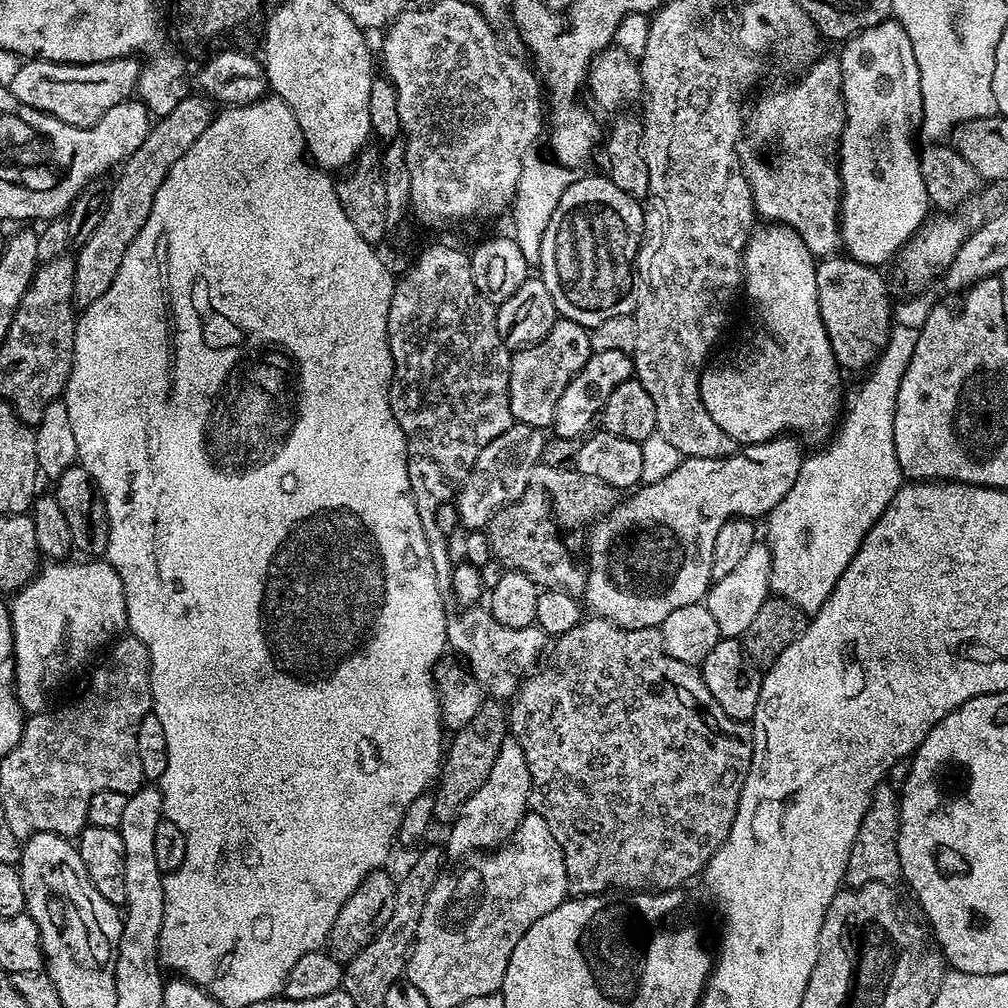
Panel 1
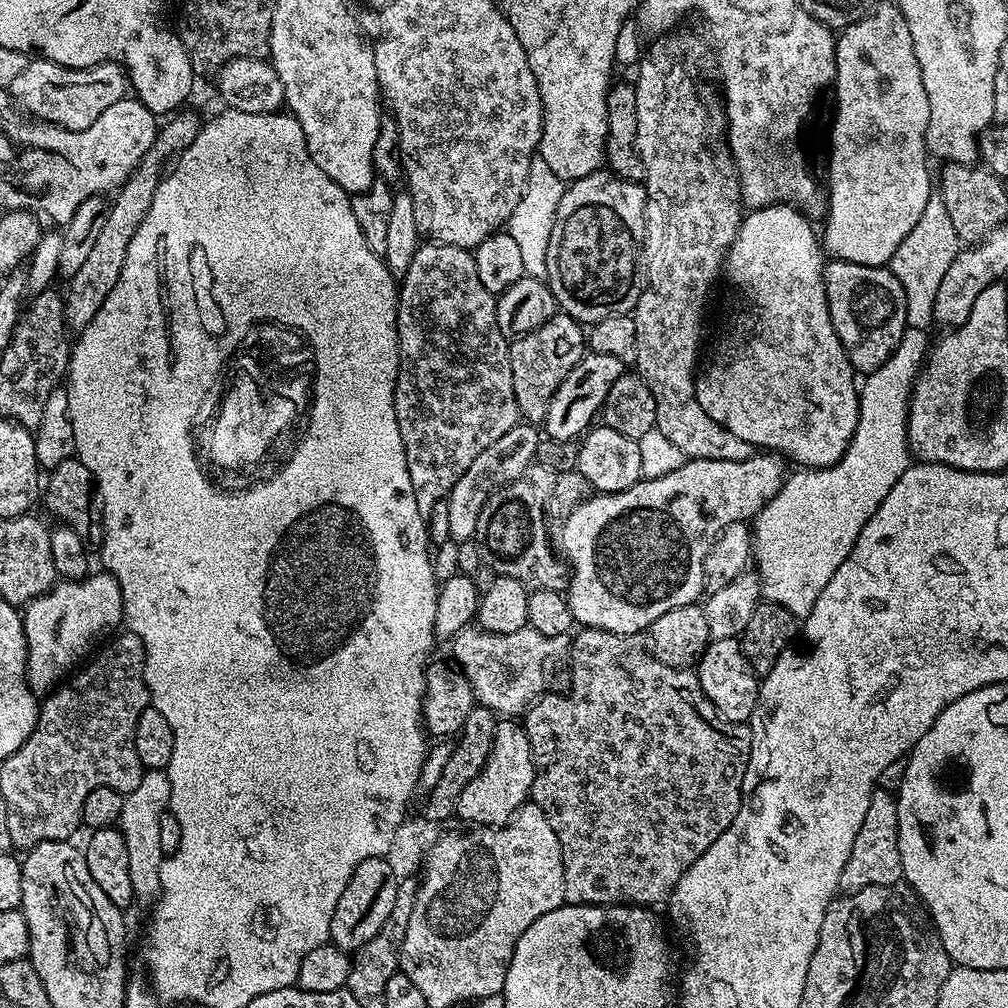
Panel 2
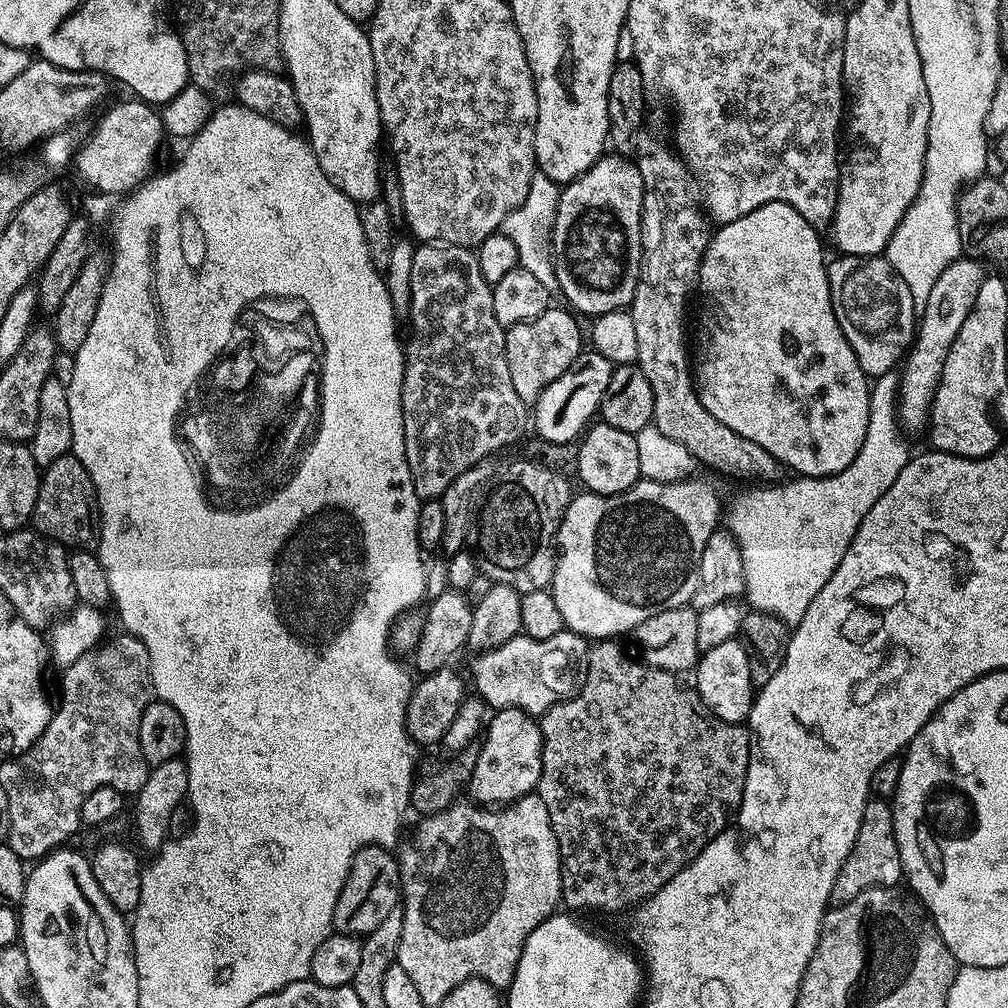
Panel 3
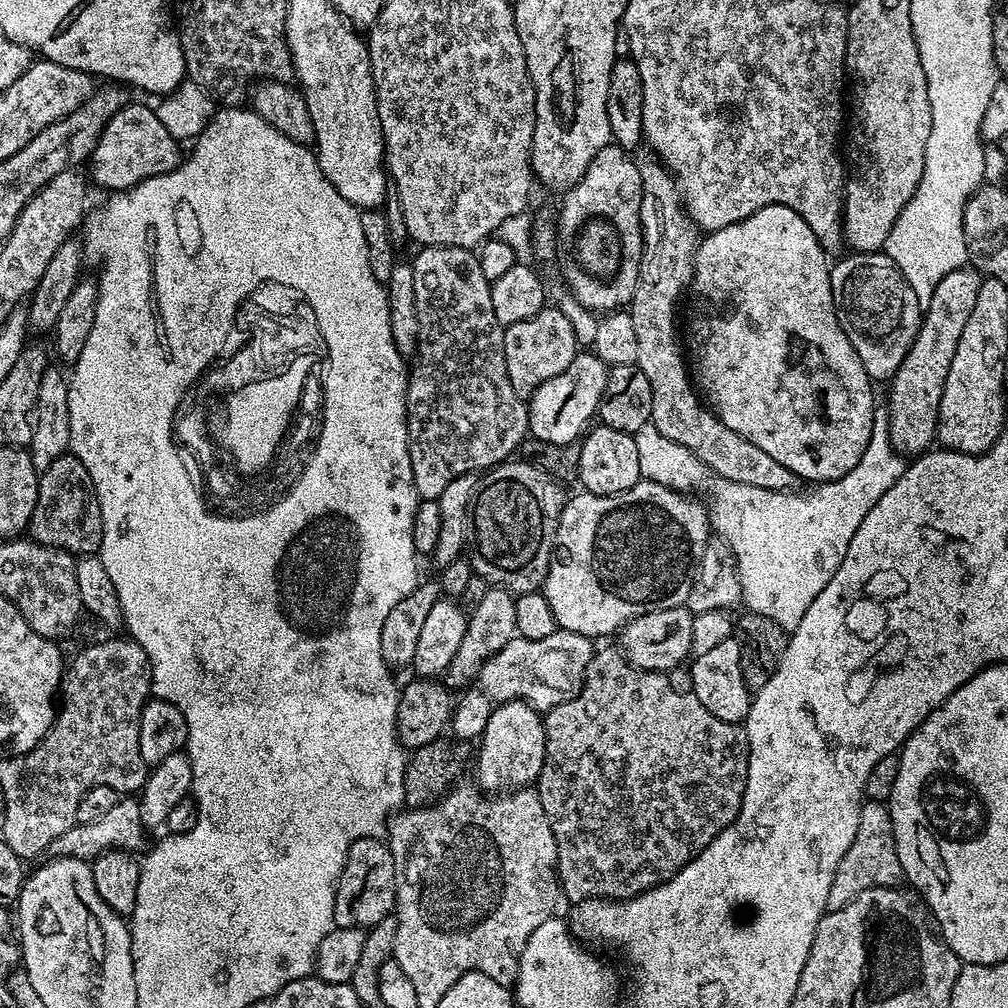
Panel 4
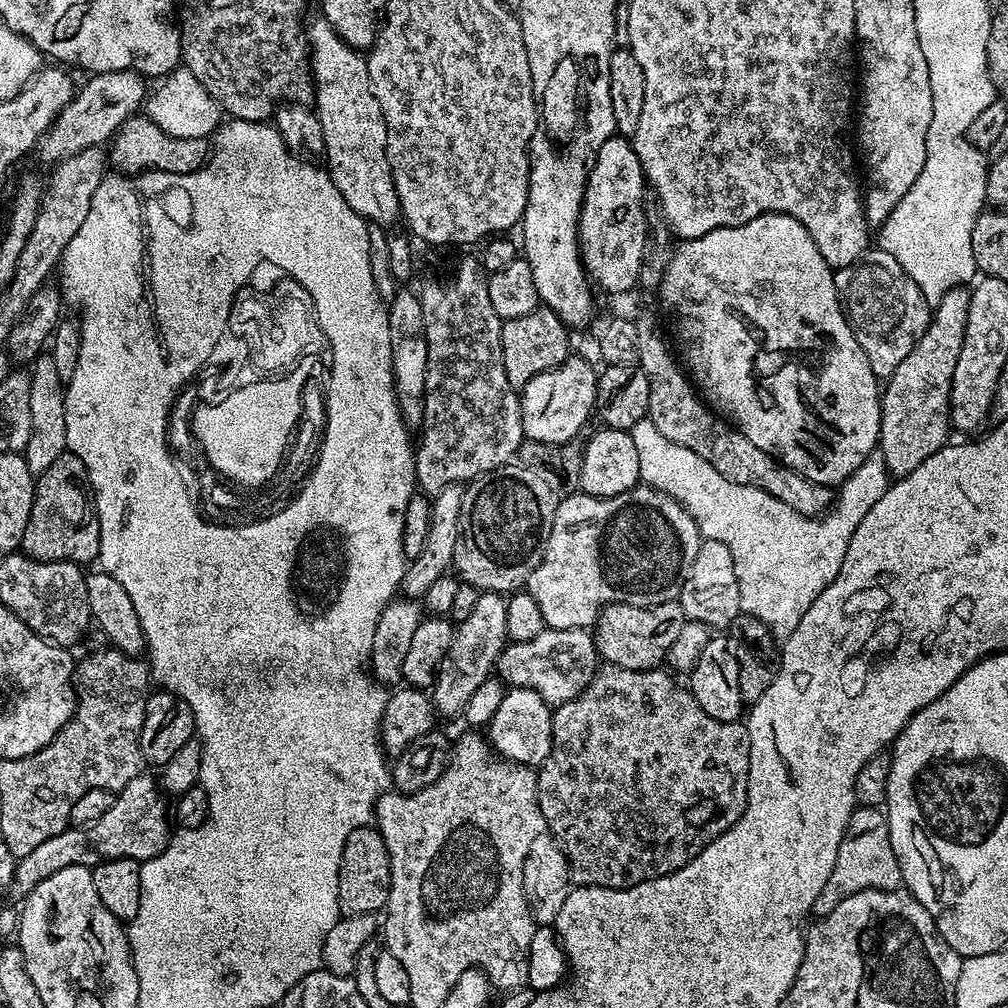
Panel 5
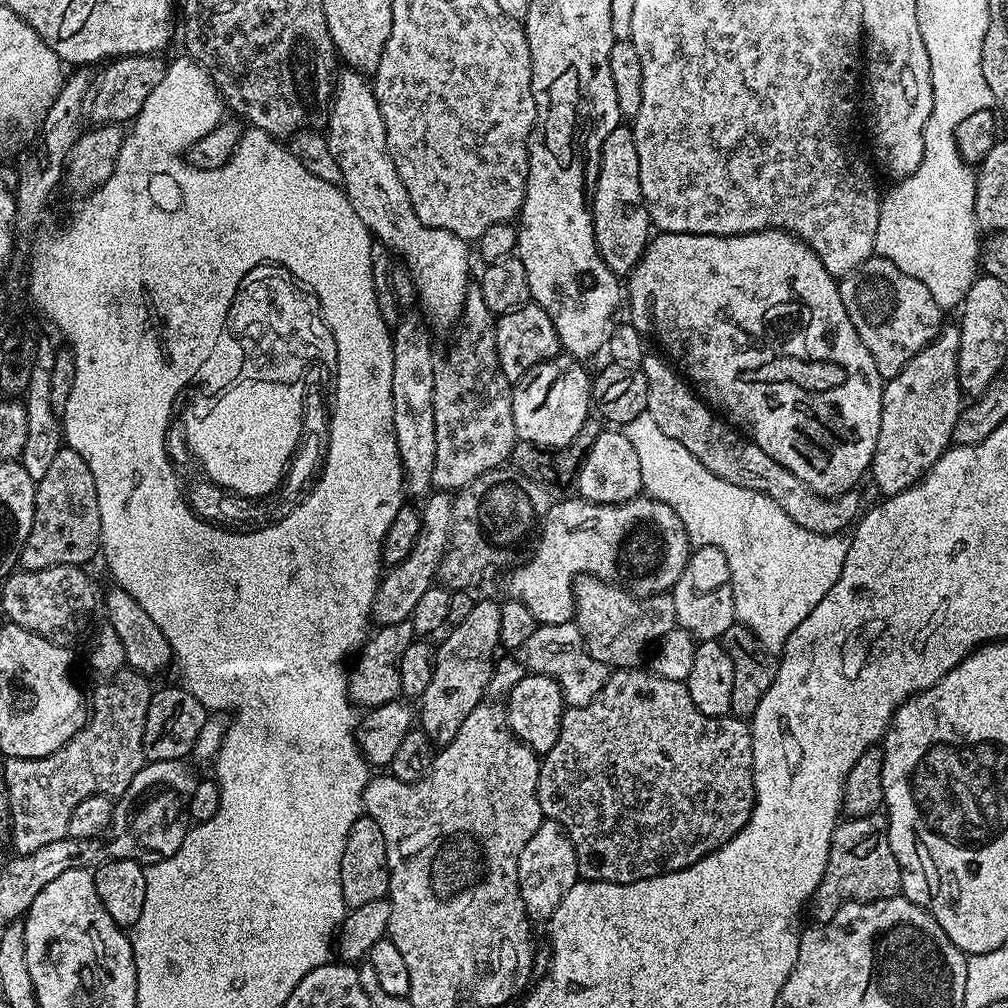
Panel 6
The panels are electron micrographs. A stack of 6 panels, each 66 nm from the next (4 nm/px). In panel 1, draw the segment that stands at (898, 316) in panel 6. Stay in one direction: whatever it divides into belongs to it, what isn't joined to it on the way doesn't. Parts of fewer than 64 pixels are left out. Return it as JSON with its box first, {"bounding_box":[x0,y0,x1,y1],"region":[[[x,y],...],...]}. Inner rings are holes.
{"bounding_box":[817,254,894,369],"region":[[[840,254],[817,263],[818,306],[836,363],[841,369],[867,369],[884,349],[893,330],[894,300],[888,297],[887,282],[876,272],[879,271],[873,265],[860,264]]]}

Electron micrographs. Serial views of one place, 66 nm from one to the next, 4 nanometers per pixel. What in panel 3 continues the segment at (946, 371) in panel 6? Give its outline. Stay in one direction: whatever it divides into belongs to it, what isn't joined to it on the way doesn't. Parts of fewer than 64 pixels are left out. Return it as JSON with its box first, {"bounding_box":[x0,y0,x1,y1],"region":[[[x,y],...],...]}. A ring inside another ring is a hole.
{"bounding_box":[898,258,986,429],"region":[[[976,258],[958,259],[950,266],[946,266],[946,270],[942,270],[938,282],[934,282],[934,287],[930,289],[926,310],[919,313],[918,327],[902,364],[904,372],[899,373],[898,415],[905,429],[923,429],[928,423],[928,411],[932,408],[932,399],[942,378],[946,354],[950,354],[950,346],[958,330],[962,330],[962,322],[966,322],[970,314],[978,298],[978,290],[982,290],[982,282],[986,275],[986,269],[983,267],[985,268],[985,265]]]}

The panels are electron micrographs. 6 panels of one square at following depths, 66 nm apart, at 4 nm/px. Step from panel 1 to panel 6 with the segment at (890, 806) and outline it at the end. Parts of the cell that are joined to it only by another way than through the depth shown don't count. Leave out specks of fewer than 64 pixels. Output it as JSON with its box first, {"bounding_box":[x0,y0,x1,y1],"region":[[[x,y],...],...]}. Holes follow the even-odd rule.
{"bounding_box":[810,814,902,924],"region":[[[875,814],[866,817],[854,817],[844,818],[837,823],[834,834],[832,835],[832,841],[830,842],[830,858],[826,862],[826,870],[822,874],[822,882],[818,882],[818,890],[812,895],[810,901],[810,912],[812,908],[813,921],[816,924],[825,924],[830,922],[830,918],[834,918],[834,914],[842,907],[843,904],[849,904],[851,900],[885,900],[891,896],[901,895],[902,889],[900,886],[900,867],[898,862],[894,858],[894,850],[890,850],[890,838],[888,837],[888,818],[884,814]]]}

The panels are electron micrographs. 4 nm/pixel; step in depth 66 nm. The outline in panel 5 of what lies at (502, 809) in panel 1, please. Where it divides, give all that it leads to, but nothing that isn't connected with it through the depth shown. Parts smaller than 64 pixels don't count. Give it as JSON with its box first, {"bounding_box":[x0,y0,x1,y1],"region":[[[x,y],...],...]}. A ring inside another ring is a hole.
{"bounding_box":[487,687,553,769],"region":[[[509,687],[504,693],[502,704],[495,711],[491,723],[487,725],[487,739],[497,756],[503,756],[515,764],[526,764],[530,768],[539,769],[550,754],[552,714],[553,709],[535,688]]]}

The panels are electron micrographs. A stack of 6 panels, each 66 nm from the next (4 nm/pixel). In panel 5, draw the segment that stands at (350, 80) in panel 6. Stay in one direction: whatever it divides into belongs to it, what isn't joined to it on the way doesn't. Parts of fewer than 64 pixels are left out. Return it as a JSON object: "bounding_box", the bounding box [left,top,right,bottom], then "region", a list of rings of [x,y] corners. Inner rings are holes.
{"bounding_box":[306,18,401,226],"region":[[[317,18],[306,28],[306,39],[312,62],[312,78],[316,81],[314,111],[322,122],[322,138],[326,138],[323,159],[328,160],[326,171],[332,177],[334,186],[346,198],[350,207],[364,217],[365,221],[381,226],[392,226],[401,219],[400,203],[386,154],[386,134],[388,127],[382,118],[378,98],[372,93],[372,83],[368,73],[367,59],[357,49],[351,48],[332,28],[329,20]]]}

